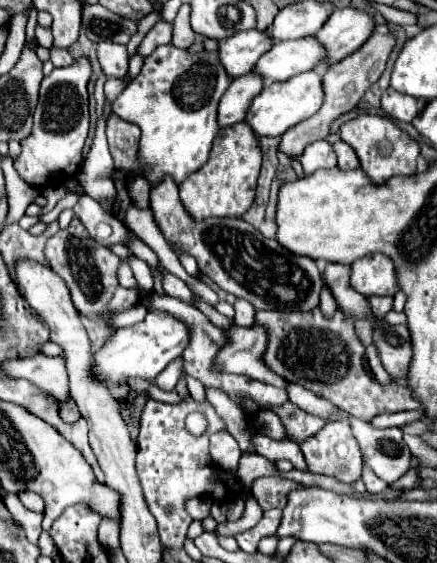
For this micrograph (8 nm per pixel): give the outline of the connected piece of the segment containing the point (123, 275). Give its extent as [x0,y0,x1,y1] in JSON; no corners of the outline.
[117,262,145,298]

